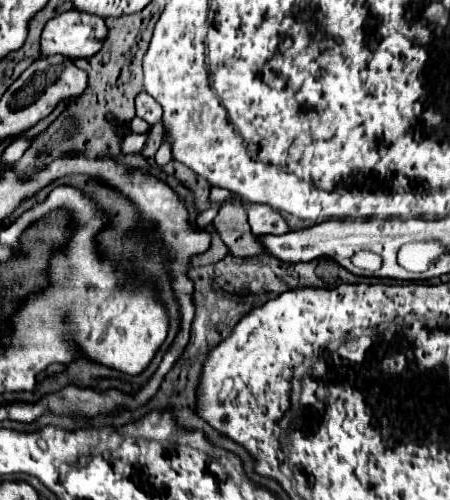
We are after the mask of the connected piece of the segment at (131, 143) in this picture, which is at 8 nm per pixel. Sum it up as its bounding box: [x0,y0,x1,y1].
[123,132,147,154]

